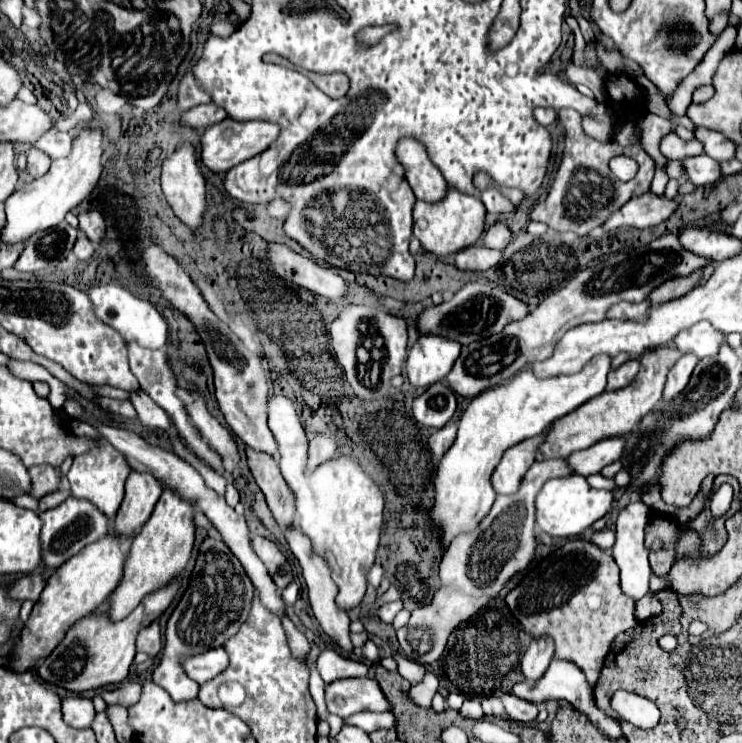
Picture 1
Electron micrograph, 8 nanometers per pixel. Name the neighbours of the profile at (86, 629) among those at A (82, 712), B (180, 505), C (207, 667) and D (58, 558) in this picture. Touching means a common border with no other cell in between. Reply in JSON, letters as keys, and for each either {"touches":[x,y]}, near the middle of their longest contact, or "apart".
{"A":{"touches":[74,692]},"B":{"touches":[138,602]},"C":"apart","D":"apart"}

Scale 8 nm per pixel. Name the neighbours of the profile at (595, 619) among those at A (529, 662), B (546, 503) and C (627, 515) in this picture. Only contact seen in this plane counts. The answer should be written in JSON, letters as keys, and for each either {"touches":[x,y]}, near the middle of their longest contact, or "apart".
{"A":{"touches":[551,642]},"B":{"touches":[571,538]},"C":{"touches":[620,580]}}

